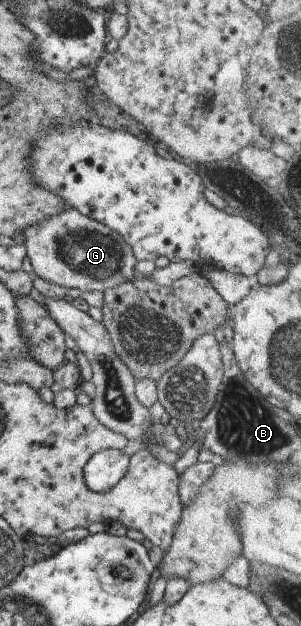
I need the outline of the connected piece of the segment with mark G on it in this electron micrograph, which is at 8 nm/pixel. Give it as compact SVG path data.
M72 208L66 209L58 215L52 215L44 221L38 221L36 225L26 227L22 234L24 235L25 257L30 259L32 274L50 283L56 283L56 285L62 285L65 288L73 287L81 292L102 291L104 293L106 289L112 289L120 283L128 283L139 275L134 270L137 260L132 255L132 249L126 245L126 241L118 233L108 229L106 225L102 225L102 223L90 219Z

